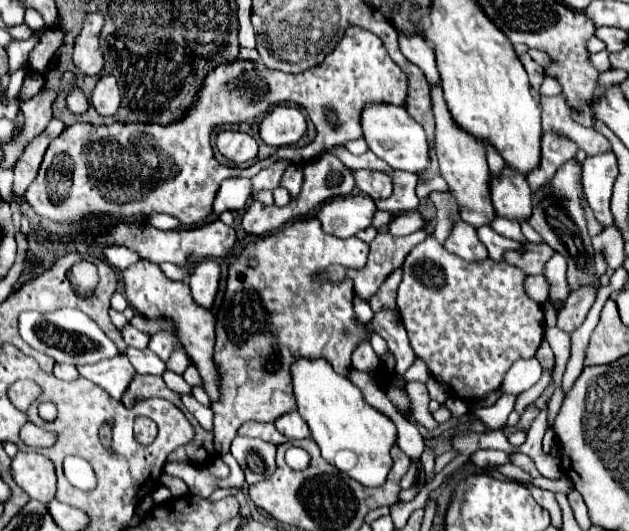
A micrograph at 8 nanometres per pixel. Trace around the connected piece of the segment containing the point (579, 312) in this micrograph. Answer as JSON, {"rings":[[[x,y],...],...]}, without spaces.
{"rings":[[[583,287],[579,291],[573,291],[557,315],[557,327],[571,335],[585,321],[595,301],[595,293],[597,287]]]}

